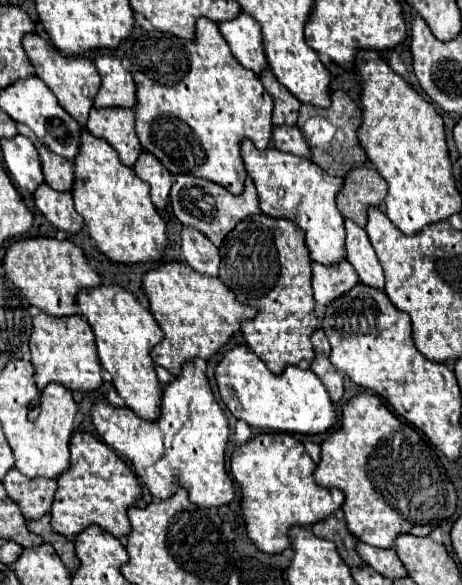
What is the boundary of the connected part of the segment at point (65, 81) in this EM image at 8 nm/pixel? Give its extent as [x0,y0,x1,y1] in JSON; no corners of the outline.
[24,36,100,126]

